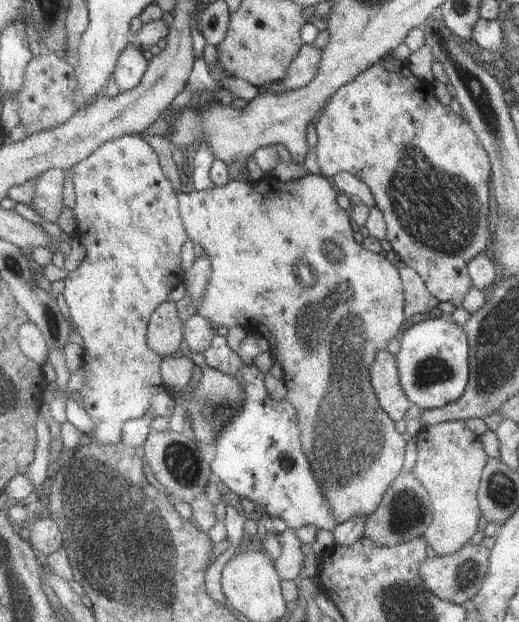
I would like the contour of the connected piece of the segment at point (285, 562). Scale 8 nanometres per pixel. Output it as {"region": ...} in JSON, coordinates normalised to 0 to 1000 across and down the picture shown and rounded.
{"region":[[[555,850],[539,859],[545,878],[543,894],[532,902],[534,918],[539,920],[543,932],[565,932],[570,936],[590,894],[578,884],[580,865],[574,865],[568,852]]]}

